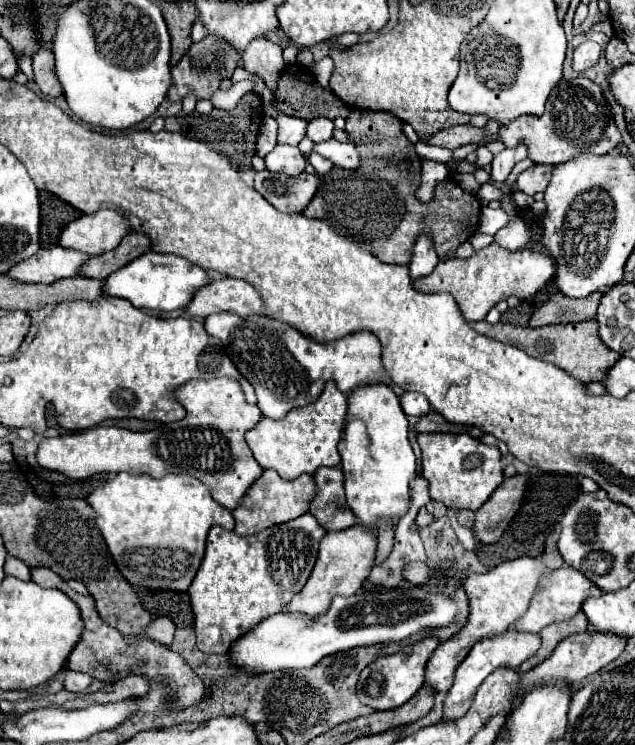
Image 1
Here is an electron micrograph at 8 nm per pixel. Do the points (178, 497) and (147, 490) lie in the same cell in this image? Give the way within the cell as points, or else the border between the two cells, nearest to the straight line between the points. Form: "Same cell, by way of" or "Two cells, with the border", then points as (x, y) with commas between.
Same cell, by way of (162, 497)

